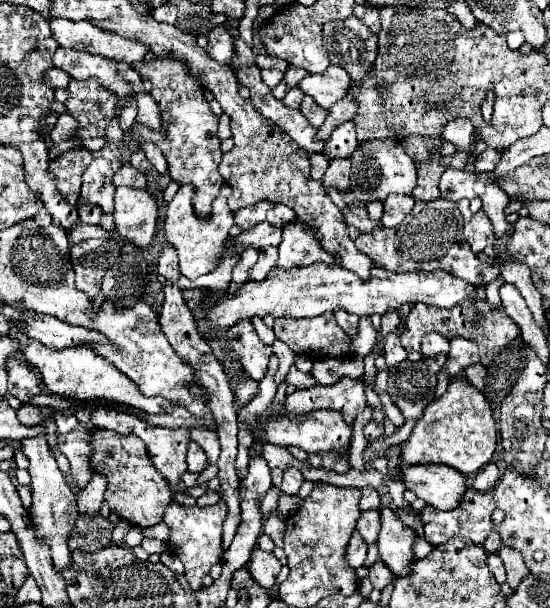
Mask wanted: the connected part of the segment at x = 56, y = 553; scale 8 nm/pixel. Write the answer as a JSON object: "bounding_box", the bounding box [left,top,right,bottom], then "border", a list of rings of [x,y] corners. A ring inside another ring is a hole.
{"bounding_box":[21,434,79,574],"border":[[[41,434],[37,438],[21,440],[21,450],[31,462],[29,474],[31,474],[31,486],[33,486],[33,504],[31,504],[29,512],[33,516],[33,522],[37,524],[37,534],[41,534],[41,542],[45,542],[51,550],[51,560],[53,560],[55,572],[61,574],[73,562],[71,552],[67,548],[67,540],[75,532],[73,528],[75,528],[75,520],[79,516],[77,506],[75,506],[75,496],[73,496],[63,472],[59,470],[53,454],[49,452],[49,444],[47,444],[45,434]]]}

